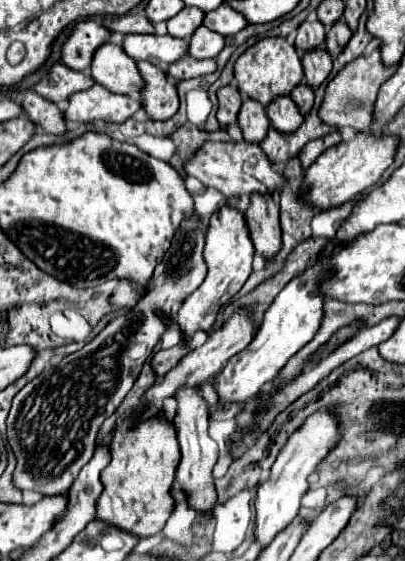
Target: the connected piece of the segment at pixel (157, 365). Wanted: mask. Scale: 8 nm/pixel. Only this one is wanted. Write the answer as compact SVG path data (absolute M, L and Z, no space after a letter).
M171 347L171 349L161 349L151 357L151 367L155 373L165 375L169 373L181 359L187 355L191 349L189 347Z

